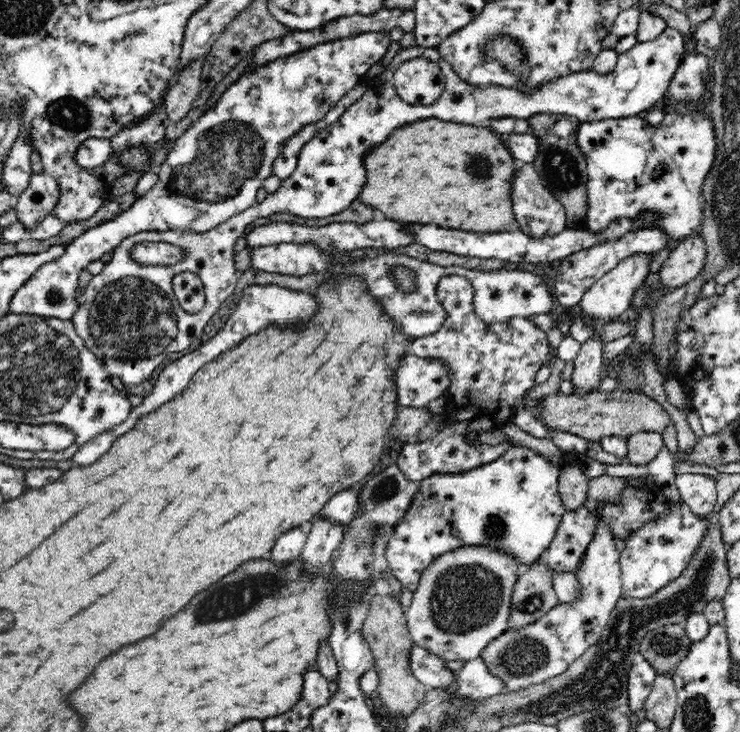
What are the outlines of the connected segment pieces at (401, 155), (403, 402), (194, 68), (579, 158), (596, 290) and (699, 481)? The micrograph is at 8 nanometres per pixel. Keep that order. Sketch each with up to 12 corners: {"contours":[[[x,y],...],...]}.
{"contours":[[[426,119],[364,156],[362,204],[470,233],[514,222],[490,128]],[[404,352],[394,372],[399,406],[448,394],[449,362]],[[203,61],[184,67],[163,103],[176,123],[200,102]],[[556,114],[528,118],[533,160],[562,203],[568,228],[584,221],[586,161]],[[634,254],[600,278],[578,302],[590,319],[620,320],[651,272]],[[677,474],[681,500],[698,516],[716,502],[714,478]]]}

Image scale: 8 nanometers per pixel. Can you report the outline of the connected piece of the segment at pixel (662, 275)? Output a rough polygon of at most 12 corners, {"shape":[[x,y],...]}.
{"shape":[[700,234],[680,241],[657,269],[662,287],[698,278],[707,254]]}

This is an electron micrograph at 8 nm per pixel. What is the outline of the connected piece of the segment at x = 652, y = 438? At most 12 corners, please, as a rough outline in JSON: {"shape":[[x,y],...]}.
{"shape":[[658,432],[626,439],[626,461],[648,464],[664,448]]}

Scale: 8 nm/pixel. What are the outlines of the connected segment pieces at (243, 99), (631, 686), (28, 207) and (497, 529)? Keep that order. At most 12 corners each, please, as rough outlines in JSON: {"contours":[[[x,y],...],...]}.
{"contours":[[[389,31],[248,66],[156,184],[16,292],[70,320],[124,239],[203,233],[256,204],[288,139],[384,59]],[[644,659],[628,673],[628,712],[642,714],[657,672]],[[33,174],[16,198],[16,220],[25,235],[56,216],[58,181]],[[514,445],[436,472],[393,526],[385,557],[416,590],[462,544],[536,562],[566,507],[556,467]]]}

